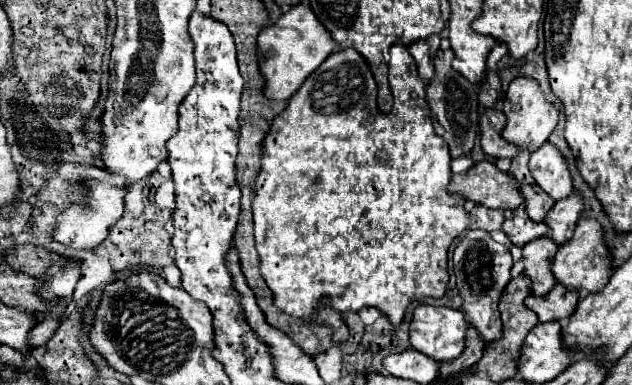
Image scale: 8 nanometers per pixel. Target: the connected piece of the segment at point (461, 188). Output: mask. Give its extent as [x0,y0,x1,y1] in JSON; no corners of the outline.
[449,161,523,209]

